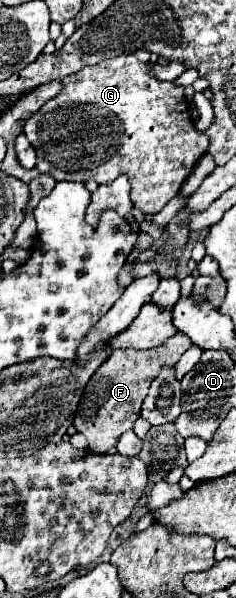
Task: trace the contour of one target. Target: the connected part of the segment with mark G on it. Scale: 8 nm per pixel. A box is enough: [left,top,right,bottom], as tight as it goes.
[23,54,209,214]

